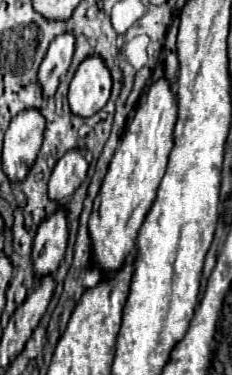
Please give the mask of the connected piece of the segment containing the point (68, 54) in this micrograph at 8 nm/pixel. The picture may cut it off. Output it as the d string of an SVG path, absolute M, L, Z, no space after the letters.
M63 33L49 45L49 49L39 65L39 71L37 71L37 83L41 87L43 97L55 95L55 91L59 87L59 79L69 69L69 63L73 57L73 47L75 47L75 41L73 41L73 35L69 35L69 33Z

